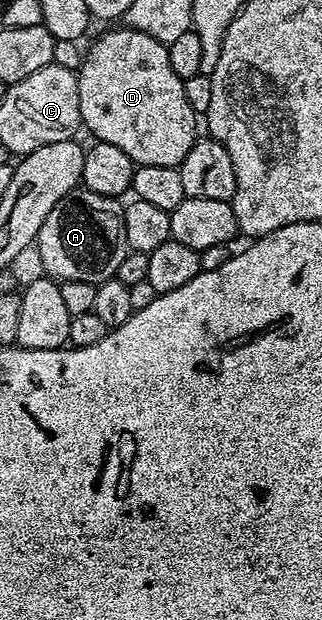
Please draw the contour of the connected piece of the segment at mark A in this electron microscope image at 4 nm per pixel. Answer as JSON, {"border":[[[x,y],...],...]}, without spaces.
{"border":[[[84,186],[73,188],[56,206],[52,206],[52,214],[44,218],[44,226],[40,226],[36,249],[38,256],[42,259],[45,275],[59,281],[65,282],[88,282],[89,284],[100,285],[105,280],[113,280],[120,270],[120,262],[124,262],[126,253],[126,235],[124,234],[124,207],[121,199],[96,194]]]}

